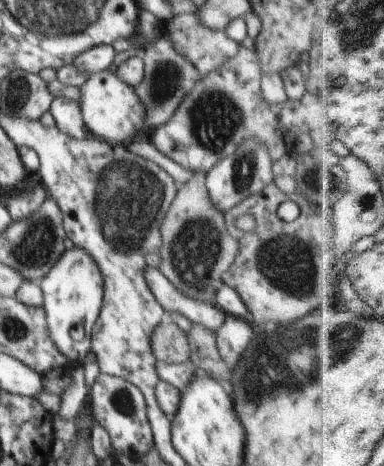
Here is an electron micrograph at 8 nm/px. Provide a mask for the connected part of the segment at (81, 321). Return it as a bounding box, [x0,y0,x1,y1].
[39,247,105,363]

